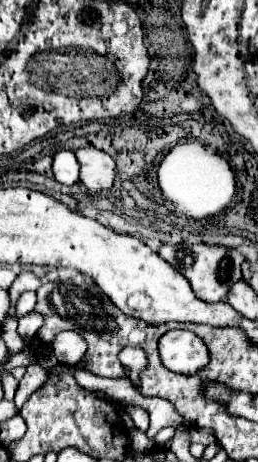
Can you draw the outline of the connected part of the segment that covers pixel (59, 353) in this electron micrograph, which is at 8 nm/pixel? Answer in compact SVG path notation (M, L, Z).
M61 332L57 334L55 338L55 344L53 344L53 352L57 356L59 362L65 362L65 364L77 364L81 360L81 356L85 354L87 350L87 344L85 344L85 338L79 336L79 332Z

